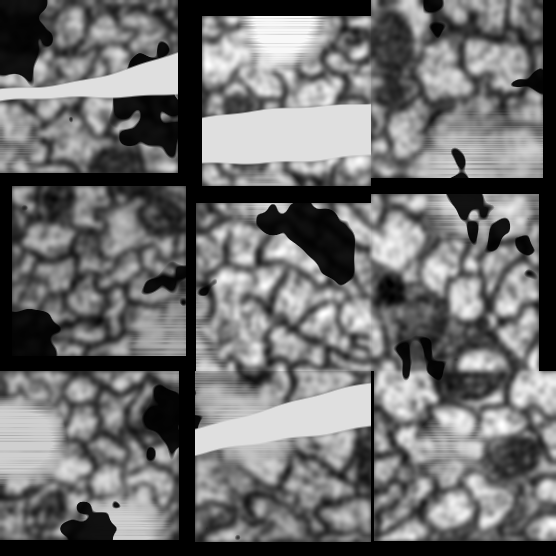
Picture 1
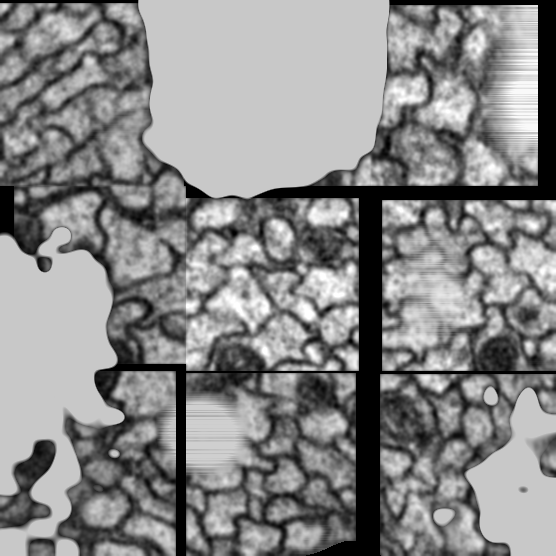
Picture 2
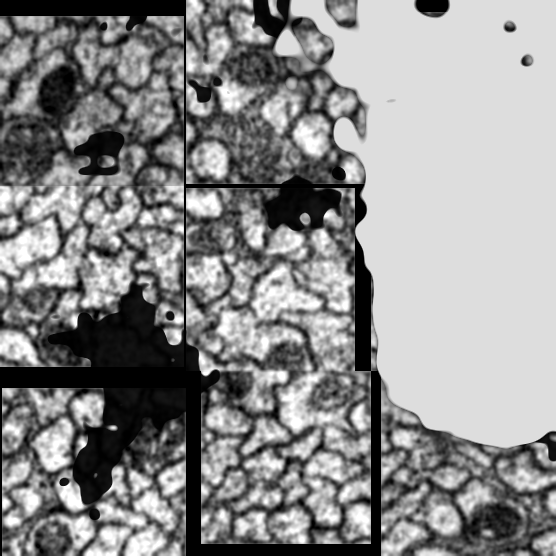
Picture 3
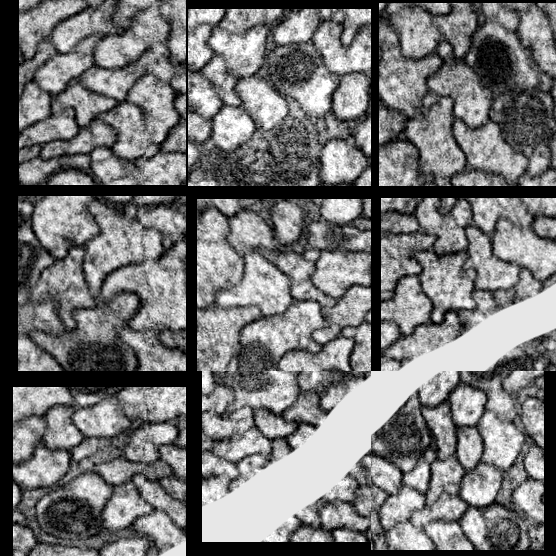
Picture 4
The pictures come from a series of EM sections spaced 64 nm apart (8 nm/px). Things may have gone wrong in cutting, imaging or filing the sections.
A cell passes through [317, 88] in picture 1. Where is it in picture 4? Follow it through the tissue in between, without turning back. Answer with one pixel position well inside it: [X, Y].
[444, 282]

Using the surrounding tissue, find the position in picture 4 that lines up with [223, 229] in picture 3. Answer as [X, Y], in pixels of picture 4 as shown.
[320, 228]

